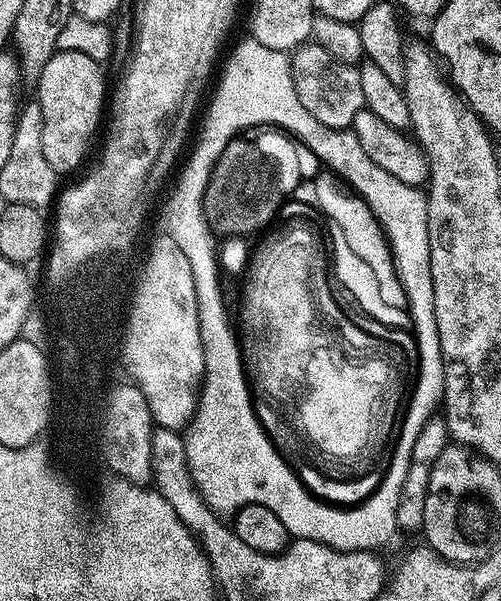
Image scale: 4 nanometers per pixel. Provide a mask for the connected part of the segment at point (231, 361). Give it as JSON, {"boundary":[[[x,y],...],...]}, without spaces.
{"boundary":[[[246,38],[241,40],[233,48],[233,53],[225,60],[225,69],[221,72],[221,81],[213,92],[213,101],[205,112],[205,121],[201,124],[201,137],[193,150],[197,154],[222,149],[226,139],[233,133],[233,128],[241,128],[244,124],[252,124],[253,120],[282,120],[301,133],[305,140],[317,148],[317,152],[325,156],[335,168],[339,170],[342,181],[353,180],[365,196],[369,209],[380,222],[381,229],[385,231],[389,241],[389,247],[393,254],[393,265],[397,267],[397,276],[401,279],[401,288],[405,292],[405,300],[409,310],[409,316],[413,319],[413,332],[419,334],[421,370],[417,374],[417,388],[413,391],[413,397],[409,403],[409,409],[405,415],[405,421],[401,427],[400,448],[397,451],[395,463],[391,467],[388,480],[384,487],[375,490],[371,498],[362,501],[356,511],[332,511],[331,506],[324,505],[321,501],[309,497],[302,487],[297,485],[297,480],[285,472],[285,464],[273,456],[273,448],[265,444],[265,436],[257,432],[257,424],[253,424],[253,416],[249,416],[249,403],[245,397],[244,384],[241,384],[241,369],[238,367],[237,350],[233,346],[233,337],[229,334],[226,325],[228,310],[225,308],[227,299],[223,294],[222,284],[217,280],[213,271],[212,240],[209,233],[205,232],[205,221],[200,221],[201,187],[205,185],[207,174],[210,173],[211,162],[202,159],[197,168],[187,167],[183,176],[177,180],[169,201],[165,204],[165,228],[164,231],[171,238],[175,238],[179,250],[187,257],[187,263],[191,266],[191,278],[195,278],[195,298],[199,310],[199,338],[203,342],[203,358],[205,359],[205,379],[197,397],[197,413],[189,421],[183,432],[185,442],[185,454],[189,472],[193,475],[198,488],[201,489],[205,503],[218,514],[236,514],[243,506],[248,504],[262,504],[267,510],[275,510],[283,518],[298,516],[301,520],[329,520],[329,537],[327,543],[330,548],[338,548],[340,552],[359,552],[362,550],[380,549],[380,544],[385,544],[392,538],[393,532],[398,531],[397,507],[399,506],[399,490],[403,490],[403,478],[407,478],[407,466],[411,462],[411,450],[415,447],[415,438],[419,438],[419,432],[430,419],[435,416],[439,405],[445,395],[445,375],[443,374],[443,358],[439,350],[439,334],[435,326],[435,290],[431,286],[431,250],[429,249],[429,235],[427,234],[427,196],[416,184],[401,182],[395,178],[395,174],[389,174],[379,166],[379,162],[373,162],[367,150],[359,142],[357,135],[349,128],[332,128],[319,122],[315,114],[311,114],[299,102],[299,94],[295,94],[293,85],[293,65],[290,57],[284,51],[263,46],[263,42]]]}

